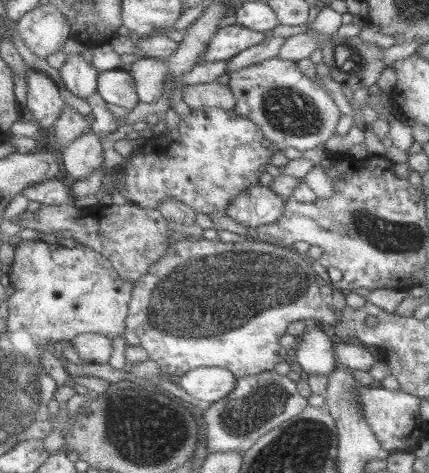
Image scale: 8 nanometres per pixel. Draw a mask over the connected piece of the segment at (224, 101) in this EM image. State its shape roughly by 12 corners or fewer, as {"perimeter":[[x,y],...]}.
{"perimeter":[[217,81],[184,86],[191,110],[210,106],[231,112],[237,104],[230,85]]}

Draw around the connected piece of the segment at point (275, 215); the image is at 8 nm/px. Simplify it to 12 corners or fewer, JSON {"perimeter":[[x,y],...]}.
{"perimeter":[[256,184],[226,214],[257,228],[277,222],[287,198]]}

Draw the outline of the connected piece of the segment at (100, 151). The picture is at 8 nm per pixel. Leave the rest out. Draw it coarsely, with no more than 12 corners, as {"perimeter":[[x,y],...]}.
{"perimeter":[[87,131],[61,149],[70,180],[104,166],[104,142]]}

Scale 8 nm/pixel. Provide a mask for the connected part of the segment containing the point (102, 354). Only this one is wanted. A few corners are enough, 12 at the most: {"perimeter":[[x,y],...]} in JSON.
{"perimeter":[[95,332],[71,343],[90,367],[104,366],[115,353],[111,338]]}

